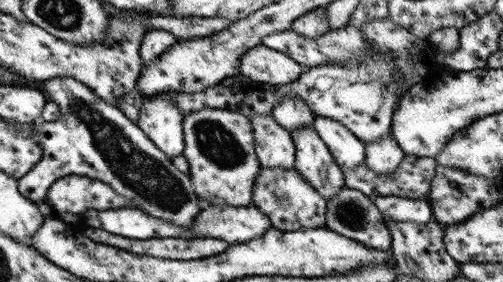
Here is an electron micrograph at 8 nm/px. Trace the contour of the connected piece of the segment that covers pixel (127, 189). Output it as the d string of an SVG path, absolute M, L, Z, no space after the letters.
M53 76L43 82L43 93L48 100L58 105L60 115L57 121L37 123L32 140L40 148L40 159L31 170L16 179L16 187L21 196L38 203L46 195L47 189L54 180L67 175L86 176L108 184L117 195L131 201L134 204L131 207L155 216L156 219L163 219L163 222L181 228L186 233L187 239L195 239L188 233L189 228L195 224L194 216L201 210L198 207L201 202L194 193L190 176L175 168L170 158L143 134L135 122L129 120L117 107L108 107L102 103L91 89L70 76Z

